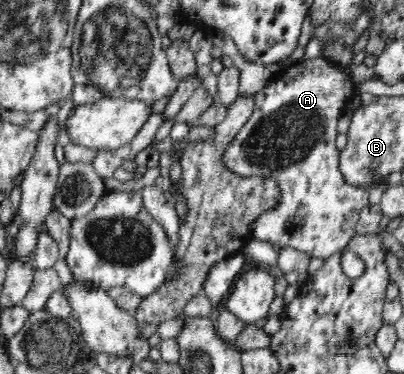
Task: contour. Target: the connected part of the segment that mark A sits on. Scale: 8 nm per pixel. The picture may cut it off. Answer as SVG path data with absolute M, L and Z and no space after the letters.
M302 60L300 64L288 68L282 76L272 76L274 80L270 80L258 94L254 94L254 114L248 118L248 122L244 123L244 126L236 133L234 139L230 141L227 149L223 154L224 166L228 170L231 170L234 174L239 174L242 178L248 178L248 176L262 176L270 177L276 181L277 188L280 189L280 194L277 195L277 202L273 203L272 208L262 211L260 217L252 222L252 235L251 238L260 239L260 241L271 242L272 244L278 244L278 246L288 246L302 252L308 252L312 257L321 258L321 260L329 259L336 253L342 253L344 249L347 249L348 241L356 234L356 223L359 220L360 212L368 206L368 192L369 189L364 186L352 186L343 177L343 173L339 167L340 149L336 146L336 124L342 116L342 110L346 106L346 102L350 102L350 98L354 96L354 89L356 84L353 82L352 76L346 76L342 72L330 72L330 66L328 64L312 64L312 60Z

